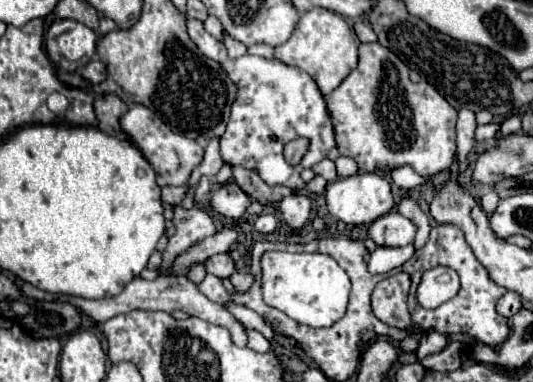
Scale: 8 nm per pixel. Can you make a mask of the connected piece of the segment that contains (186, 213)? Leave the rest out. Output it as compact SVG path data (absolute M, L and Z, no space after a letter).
M173 206L173 212L175 212L173 224L175 224L177 232L169 238L169 244L167 244L165 252L163 252L161 270L167 270L171 266L171 262L173 262L173 258L179 252L187 250L195 242L199 242L199 240L203 240L203 238L207 238L207 236L217 232L215 224L213 224L213 218L201 208L185 210L181 206Z

